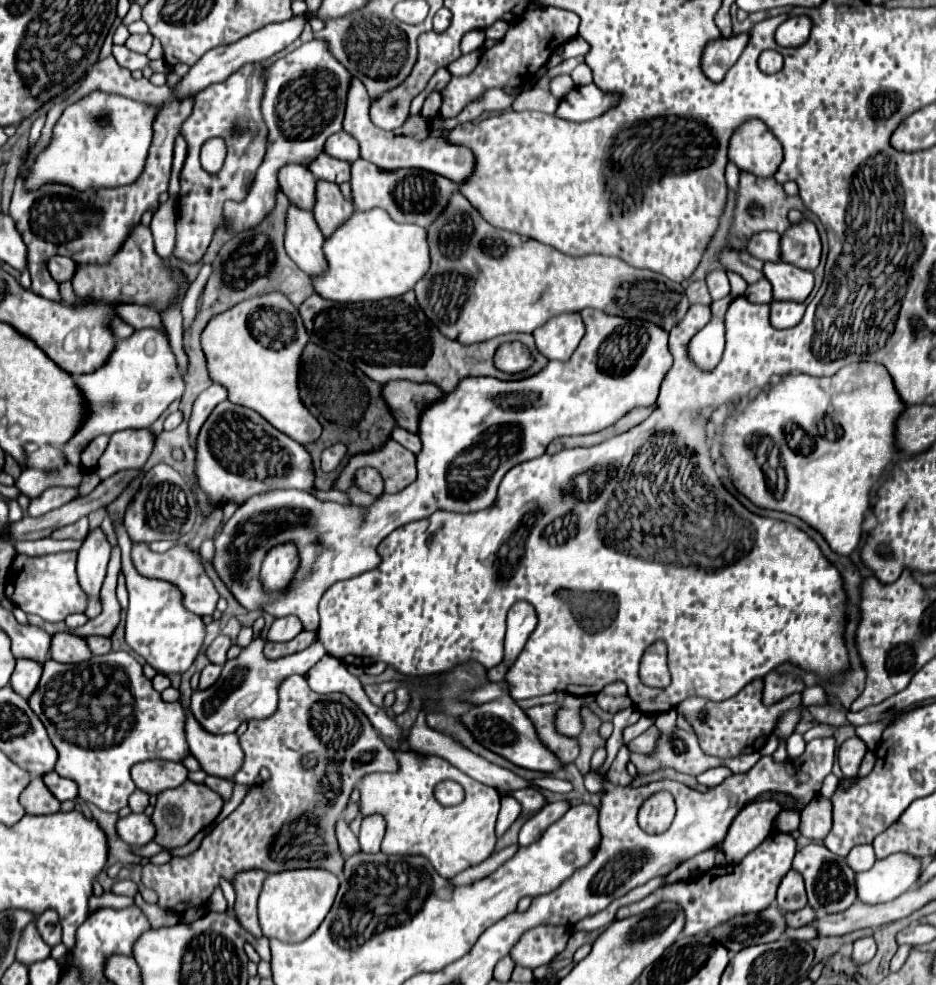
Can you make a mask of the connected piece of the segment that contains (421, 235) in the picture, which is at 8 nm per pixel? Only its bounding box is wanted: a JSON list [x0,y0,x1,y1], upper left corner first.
[313,208,431,302]

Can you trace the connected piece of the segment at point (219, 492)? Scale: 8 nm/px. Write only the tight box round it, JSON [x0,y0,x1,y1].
[195,400,315,510]

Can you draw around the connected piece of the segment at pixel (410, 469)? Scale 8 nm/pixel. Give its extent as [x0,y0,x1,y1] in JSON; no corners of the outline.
[335,440,417,494]

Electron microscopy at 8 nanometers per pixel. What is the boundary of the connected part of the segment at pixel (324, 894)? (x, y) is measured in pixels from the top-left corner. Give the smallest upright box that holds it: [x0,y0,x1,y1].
[259,870,339,942]

